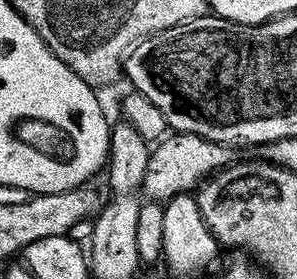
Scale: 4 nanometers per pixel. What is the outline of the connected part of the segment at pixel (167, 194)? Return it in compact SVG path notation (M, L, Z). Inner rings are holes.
M168 134L151 152L143 178L142 194L151 201L166 201L175 195L194 192L208 175L215 174L232 162L231 151L230 146L196 135Z

